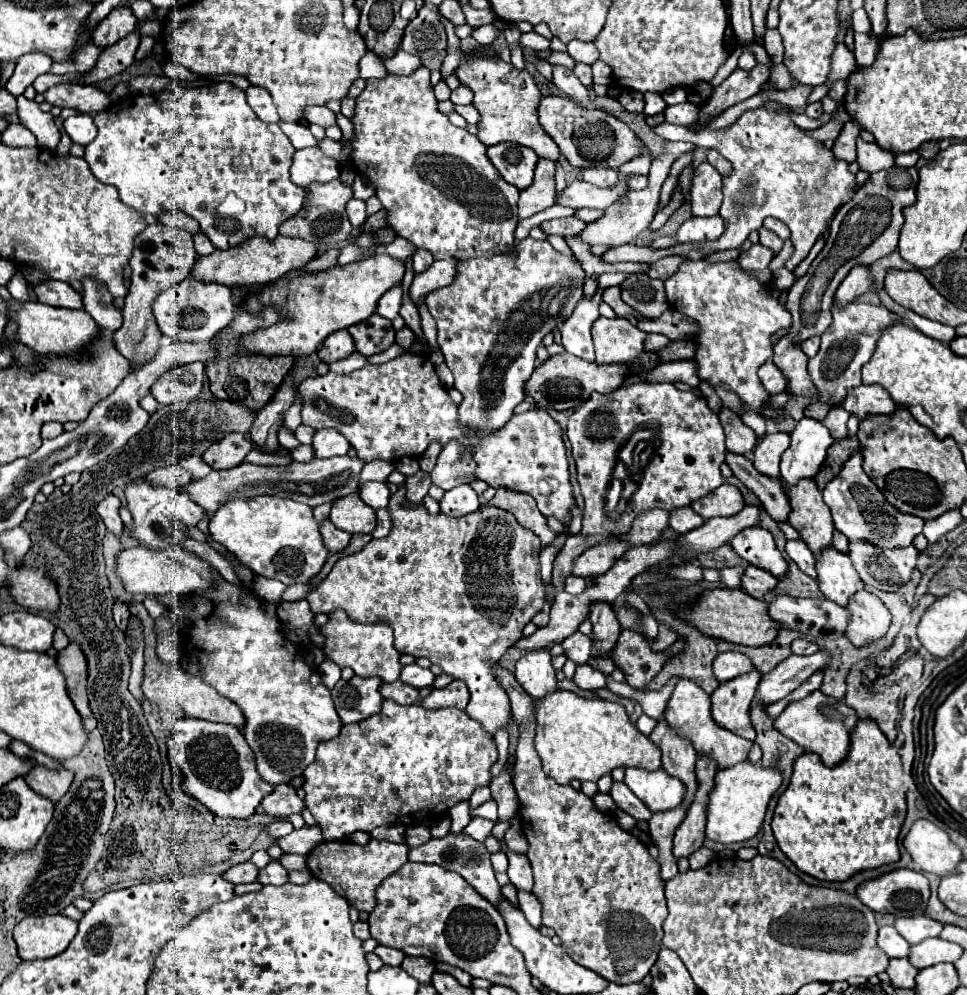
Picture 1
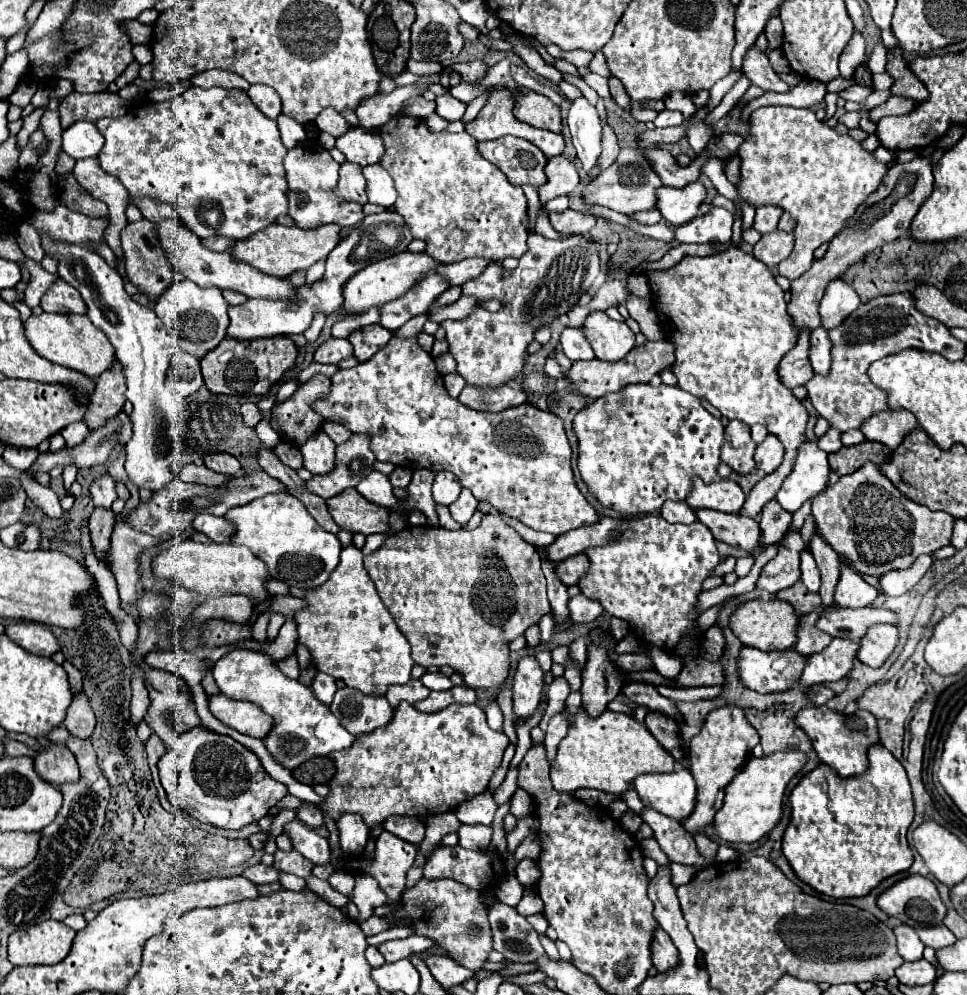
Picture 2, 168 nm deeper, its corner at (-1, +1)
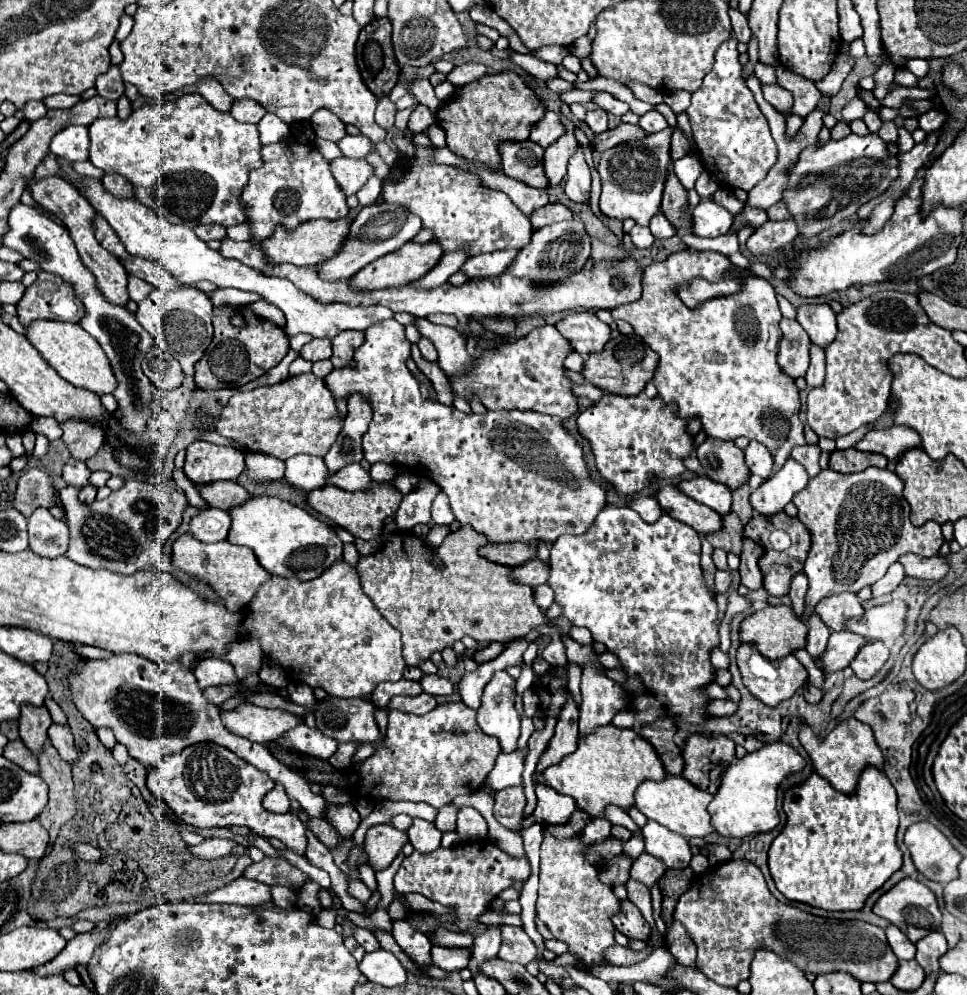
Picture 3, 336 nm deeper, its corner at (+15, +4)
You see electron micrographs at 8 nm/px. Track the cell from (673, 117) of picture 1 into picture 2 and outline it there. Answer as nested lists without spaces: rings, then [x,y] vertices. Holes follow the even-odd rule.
[[[662,110],[658,114],[658,118],[654,120],[654,124],[658,128],[666,128],[666,126],[680,126],[680,122],[684,122],[684,116],[680,112],[672,112],[672,110]]]

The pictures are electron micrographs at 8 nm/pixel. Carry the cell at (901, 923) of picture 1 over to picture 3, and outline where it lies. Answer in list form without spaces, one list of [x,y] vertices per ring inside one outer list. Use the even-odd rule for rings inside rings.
[[[932,931],[916,943],[916,949],[918,949],[916,961],[922,965],[924,973],[926,975],[938,973],[940,971],[938,959],[940,959],[940,955],[944,955],[944,951],[948,951],[948,943],[946,943],[944,935],[940,931]]]

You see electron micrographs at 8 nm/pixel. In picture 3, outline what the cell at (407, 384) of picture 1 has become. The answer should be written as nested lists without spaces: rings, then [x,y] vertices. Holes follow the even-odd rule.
[[[390,319],[376,323],[376,327],[370,327],[366,333],[378,335],[366,337],[366,343],[354,353],[354,367],[334,369],[324,377],[324,383],[334,399],[348,399],[356,393],[368,397],[374,413],[362,438],[362,450],[368,463],[400,463],[418,475],[426,475],[450,497],[454,515],[462,525],[472,525],[478,533],[484,533],[496,543],[536,543],[538,539],[554,543],[560,535],[582,535],[594,523],[598,511],[606,507],[606,491],[590,481],[580,445],[566,433],[558,419],[518,409],[486,411],[484,415],[462,413],[456,407],[422,399],[418,383],[406,367],[410,341],[406,339],[404,327],[396,319]]]

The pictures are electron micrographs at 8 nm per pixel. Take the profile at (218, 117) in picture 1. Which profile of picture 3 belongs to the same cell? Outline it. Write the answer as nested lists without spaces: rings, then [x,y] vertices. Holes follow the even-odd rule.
[[[186,93],[174,101],[144,105],[128,119],[96,119],[88,131],[90,161],[106,173],[126,177],[134,187],[134,197],[168,223],[180,223],[194,229],[206,223],[232,227],[248,219],[248,205],[240,199],[240,195],[248,185],[248,173],[262,165],[262,143],[256,123],[240,123],[230,113],[214,109],[200,93]]]

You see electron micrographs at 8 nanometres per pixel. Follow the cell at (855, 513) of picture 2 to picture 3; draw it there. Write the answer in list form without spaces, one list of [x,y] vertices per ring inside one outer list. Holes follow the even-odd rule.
[[[868,467],[866,471],[852,475],[840,475],[832,469],[826,469],[812,477],[808,487],[800,491],[792,501],[798,507],[798,519],[806,525],[812,537],[812,547],[804,563],[804,573],[808,575],[810,581],[810,589],[806,595],[808,611],[812,611],[814,603],[818,603],[826,595],[840,591],[858,593],[862,587],[872,585],[874,581],[884,577],[888,567],[896,563],[902,555],[914,553],[922,557],[932,557],[944,543],[942,529],[938,523],[928,521],[922,527],[914,527],[910,523],[910,505],[902,495],[902,481],[890,469]]]

